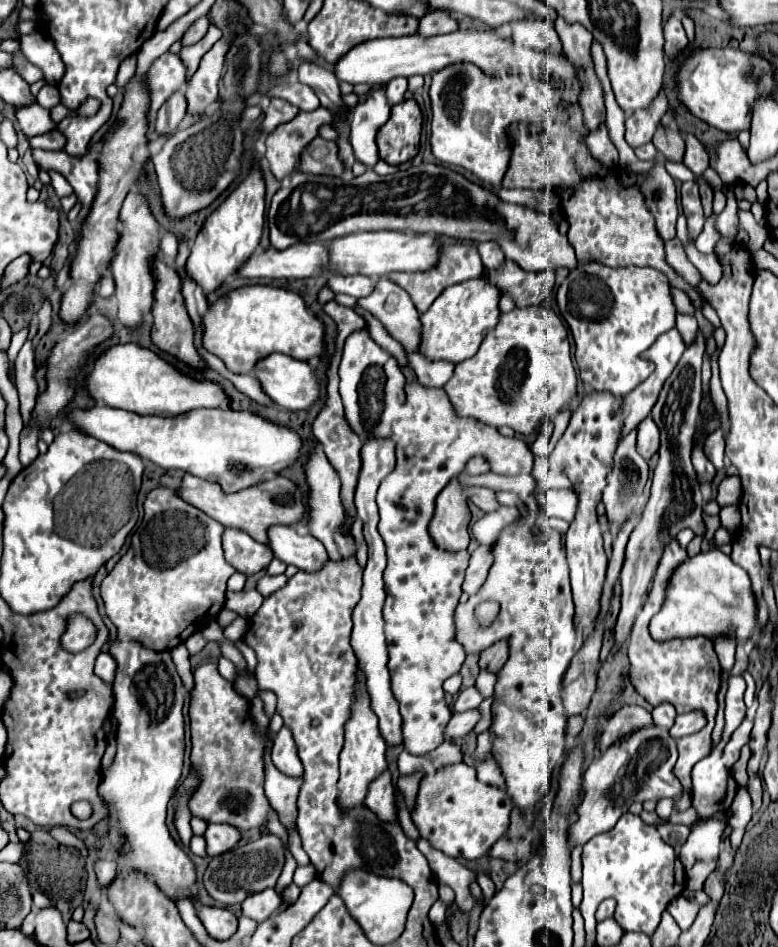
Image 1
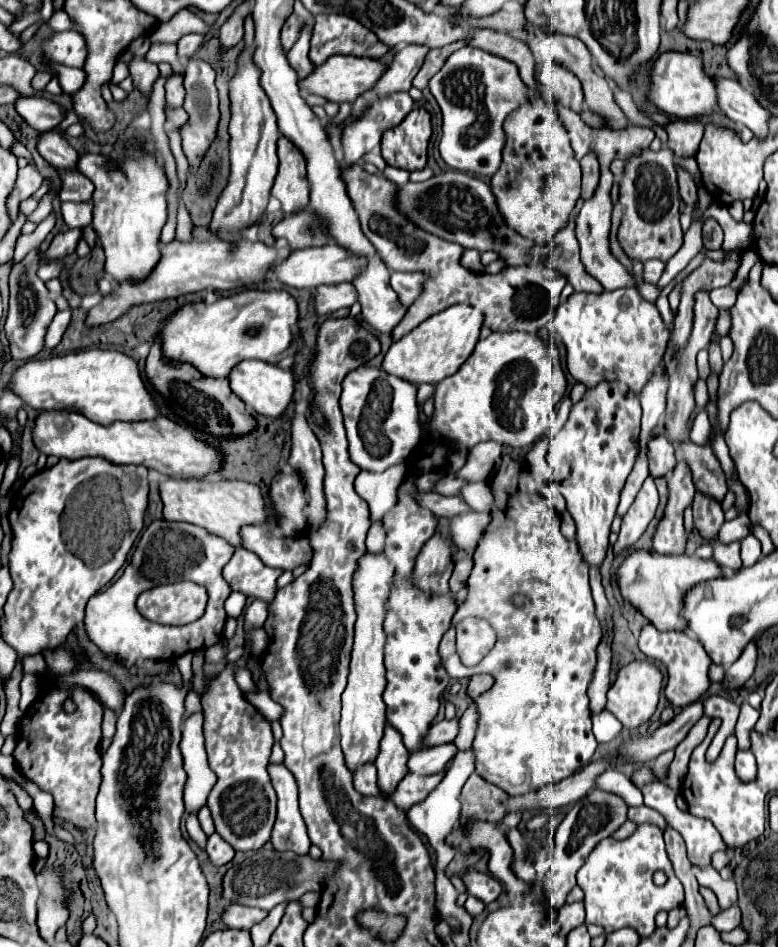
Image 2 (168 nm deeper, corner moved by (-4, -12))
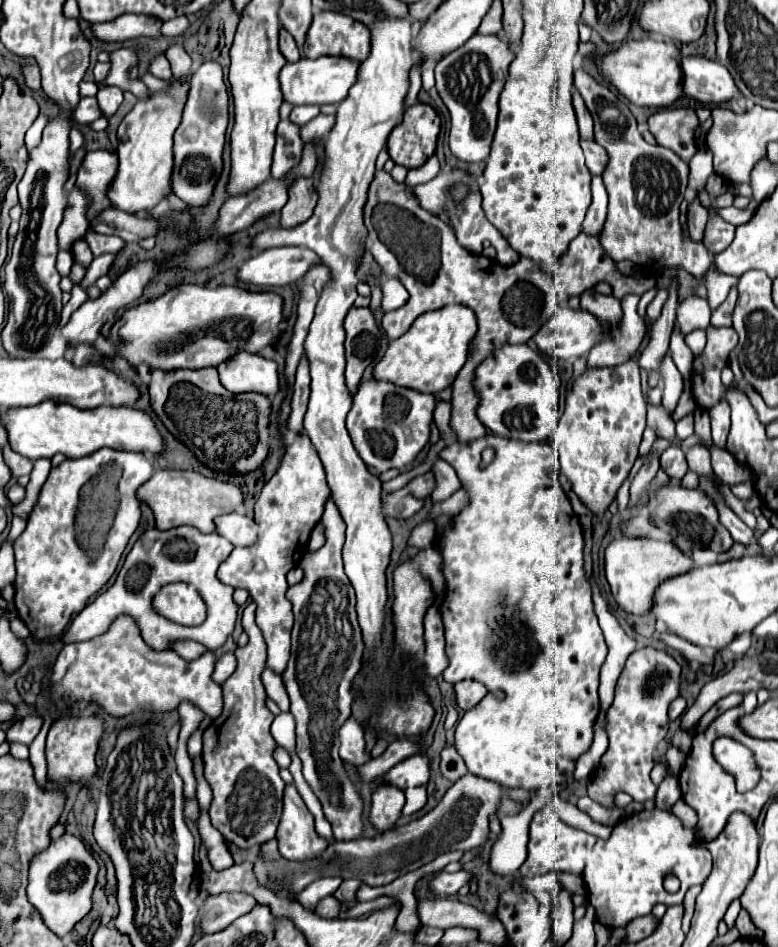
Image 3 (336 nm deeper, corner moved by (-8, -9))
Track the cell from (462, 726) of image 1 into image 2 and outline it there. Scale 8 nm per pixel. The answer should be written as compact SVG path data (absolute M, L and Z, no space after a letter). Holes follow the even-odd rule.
M453 742L429 746L425 750L415 752L407 766L409 766L409 772L415 772L415 774L435 774L435 772L441 772L445 764L455 758L455 754L457 754L457 746Z

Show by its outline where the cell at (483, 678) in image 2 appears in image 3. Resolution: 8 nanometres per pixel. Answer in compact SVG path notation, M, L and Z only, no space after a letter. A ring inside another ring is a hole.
M459 681L453 685L455 689L455 703L459 711L469 711L471 707L477 705L479 699L485 697L485 685L479 681Z

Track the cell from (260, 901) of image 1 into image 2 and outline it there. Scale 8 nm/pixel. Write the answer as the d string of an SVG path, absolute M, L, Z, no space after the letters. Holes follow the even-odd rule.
M231 904L225 912L225 922L229 928L249 930L253 924L261 922L269 912L257 910L257 908L239 908L239 904Z

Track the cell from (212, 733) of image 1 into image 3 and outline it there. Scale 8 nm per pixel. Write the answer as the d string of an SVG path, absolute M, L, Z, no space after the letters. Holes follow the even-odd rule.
M249 601L243 609L243 617L241 617L241 625L245 629L245 633L249 635L249 643L241 649L235 649L235 657L237 657L237 669L235 673L221 685L223 687L223 713L207 727L205 737L203 737L203 761L205 761L205 779L213 789L213 799L209 805L209 819L211 825L223 833L223 837L241 847L255 847L267 839L271 839L277 831L279 819L281 819L281 811L283 811L283 789L285 783L279 777L279 767L277 761L273 759L273 751L277 747L273 735L271 735L271 723L273 723L273 713L265 707L265 689L261 683L261 673L265 669L265 661L267 661L267 645L263 641L263 633L255 623L255 603Z

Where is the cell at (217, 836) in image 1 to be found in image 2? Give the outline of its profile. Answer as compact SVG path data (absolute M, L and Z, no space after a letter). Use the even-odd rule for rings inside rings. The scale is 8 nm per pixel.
M213 834L207 840L207 854L215 866L223 866L223 864L231 862L231 858L235 856L235 850L219 834Z

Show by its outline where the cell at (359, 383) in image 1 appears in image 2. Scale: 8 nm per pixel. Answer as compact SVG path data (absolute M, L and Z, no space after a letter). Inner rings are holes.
M359 366L351 370L341 386L343 392L339 398L339 406L345 420L351 460L361 470L371 472L385 472L389 466L403 462L421 438L415 398L417 388L411 382L399 380L373 366Z

